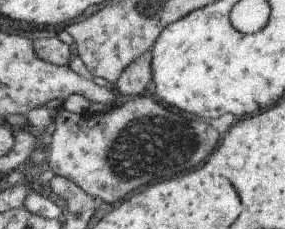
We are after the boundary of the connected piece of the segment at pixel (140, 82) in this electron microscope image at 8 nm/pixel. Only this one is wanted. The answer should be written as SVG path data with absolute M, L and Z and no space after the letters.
M143 52L135 58L120 76L113 82L116 90L122 95L136 96L141 94L151 84L151 52Z

